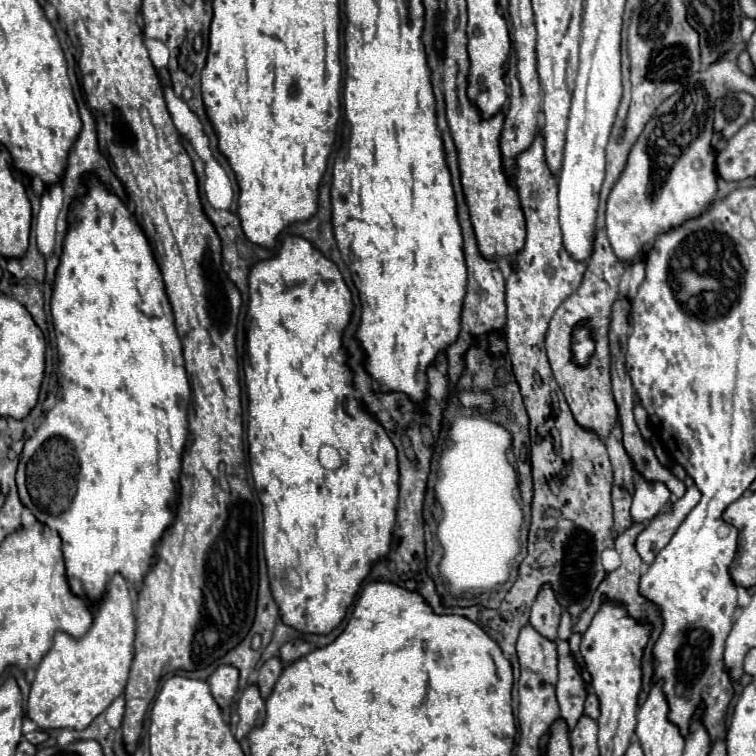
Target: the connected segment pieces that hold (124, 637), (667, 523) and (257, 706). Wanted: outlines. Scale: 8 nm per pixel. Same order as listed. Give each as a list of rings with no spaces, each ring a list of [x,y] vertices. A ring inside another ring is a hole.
[[[115,575],[107,593],[97,605],[95,619],[85,637],[73,639],[67,633],[55,633],[51,651],[37,667],[35,681],[27,699],[27,715],[39,729],[85,729],[103,713],[125,689],[131,661],[135,655],[135,615],[127,581]]]
[[[691,485],[681,499],[671,501],[665,507],[665,511],[661,515],[657,515],[655,521],[649,523],[645,527],[645,531],[637,537],[637,553],[641,555],[641,559],[647,565],[651,565],[655,555],[669,543],[669,539],[673,537],[677,527],[683,523],[683,519],[689,515],[689,511],[699,503],[699,497],[701,497],[699,489],[695,485]]]
[[[249,685],[241,693],[237,713],[239,713],[239,723],[237,723],[235,739],[241,741],[253,727],[259,727],[265,717],[265,701],[261,699],[257,685]]]

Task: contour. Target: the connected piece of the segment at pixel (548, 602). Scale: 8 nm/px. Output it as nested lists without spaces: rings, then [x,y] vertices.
[[[545,585],[541,589],[541,593],[537,595],[537,601],[531,607],[529,623],[531,623],[531,627],[537,633],[541,633],[543,637],[547,637],[549,641],[557,641],[559,621],[561,621],[561,607],[559,607],[559,603],[557,603],[551,587]]]

